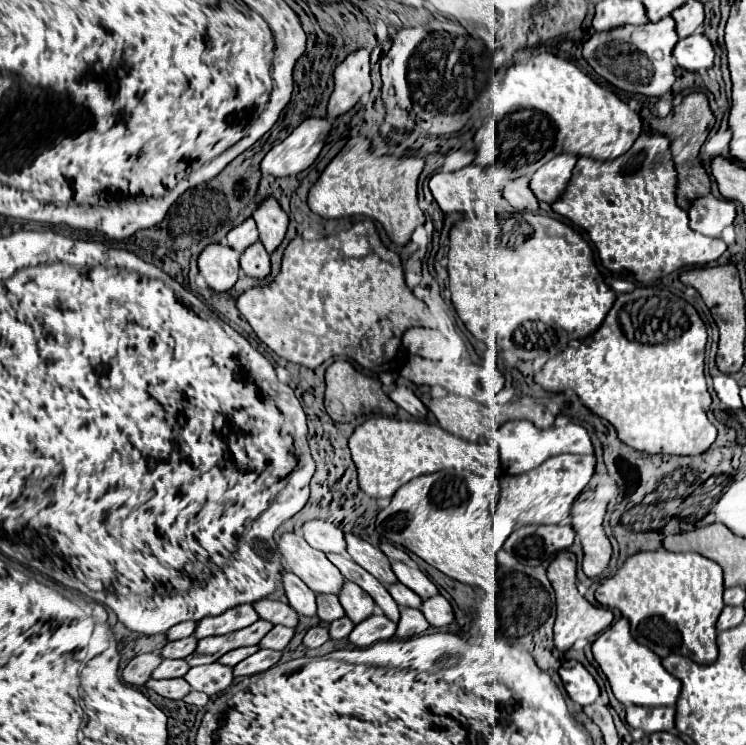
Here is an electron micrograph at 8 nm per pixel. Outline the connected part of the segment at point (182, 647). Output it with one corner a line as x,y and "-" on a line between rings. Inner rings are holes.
188,636
188,638
182,638
178,642
168,642
162,650
160,650
160,656
162,658
186,658
188,654
194,652
198,640
194,636

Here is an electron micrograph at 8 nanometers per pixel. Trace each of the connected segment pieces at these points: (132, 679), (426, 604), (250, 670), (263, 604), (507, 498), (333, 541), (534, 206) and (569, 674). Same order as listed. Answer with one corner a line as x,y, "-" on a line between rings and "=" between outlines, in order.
154,652
134,656
122,670
124,682
130,686
144,686
148,682
150,674
154,672
154,668
158,666
158,662
162,662
162,658
158,658
158,654
154,654
=
442,594
424,600
420,610
422,610
424,618
430,622
430,626
448,626
454,620
452,606
=
258,650
256,654
244,658
234,666
234,676
252,676
256,672
264,672
280,660
280,654
282,652
274,652
274,650
=
258,600
252,604
254,610
258,612
258,616
262,620
268,620
272,622
274,626
276,624
282,624
282,626
288,626
288,628
294,628
298,624
298,614
288,606
288,604
282,604
282,602
276,602
276,600
=
560,454
560,456
548,458
538,468
524,472
520,476
510,476
510,474
502,476
498,510
494,514
490,542
494,542
498,548
502,548
502,544
510,536
510,532
520,526
560,524
562,520
566,520
570,514
572,502
584,490
584,486
590,482
590,478
594,474
594,464
596,464
596,458
592,454
590,456
=
310,520
302,526
304,540
316,548
322,550
324,554
334,552
334,554
346,554
346,542
342,536
342,530
338,530
334,524
326,520
=
526,176
506,182
506,186
504,186
504,198
518,212
524,212
524,210
526,212
538,212
538,200
532,194
=
568,660
560,666
560,678
568,696
580,706
588,706
600,696
598,684
590,676
590,672
576,660

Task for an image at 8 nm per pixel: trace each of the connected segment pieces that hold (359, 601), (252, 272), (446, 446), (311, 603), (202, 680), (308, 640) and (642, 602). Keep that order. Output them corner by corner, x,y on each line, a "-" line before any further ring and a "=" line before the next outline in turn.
344,582
338,598
340,598
340,604
342,604
346,616
354,624
360,624
364,618
372,616
374,600
366,592
362,592
360,586
354,586
354,582
=
256,242
246,252
242,252
240,268
242,268
242,272
246,276
258,278
258,280
262,280
262,278
266,278
270,274
270,256
264,250
262,242
=
376,414
360,424
350,436
352,460
358,468
358,484
372,498
392,498
394,492
416,476
444,468
476,470
484,462
484,446
448,434
438,424
416,419
399,420
=
286,572
282,574
282,584
284,584
288,604
300,616
316,616
316,594
312,590
306,590
306,584
298,580
298,576
=
218,662
198,666
198,668
190,668
188,674
184,676
184,680
190,684
192,690
204,692
208,696
216,696
216,694
224,692
232,684
232,678
234,678
232,668
222,666
=
314,626
314,628
310,628
310,630
306,632
302,644
304,644
306,648
318,648
318,646
322,646
328,638
330,638
330,636
328,636
328,628
326,628
326,626
=
661,548
630,556
612,578
600,584
596,600
618,608
630,620
636,642
660,658
682,654
698,664
712,664
718,656
716,620
724,608
722,592
722,568
716,562
696,552
674,554

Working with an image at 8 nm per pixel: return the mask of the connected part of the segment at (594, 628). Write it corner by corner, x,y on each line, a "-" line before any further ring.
562,550
556,554
554,562
548,566
548,580
552,582
552,588
556,592
556,624
554,624
554,644
560,652
566,652
568,648
572,648
572,644
578,638
592,638
596,634
600,634
602,630
606,630
612,620
614,614
608,608
598,608
594,604
590,604
576,588
576,556
568,550

